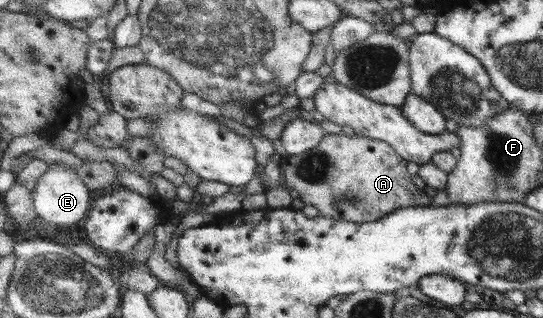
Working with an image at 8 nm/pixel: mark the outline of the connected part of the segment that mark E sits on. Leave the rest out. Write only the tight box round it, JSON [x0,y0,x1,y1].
[32,163,94,230]

